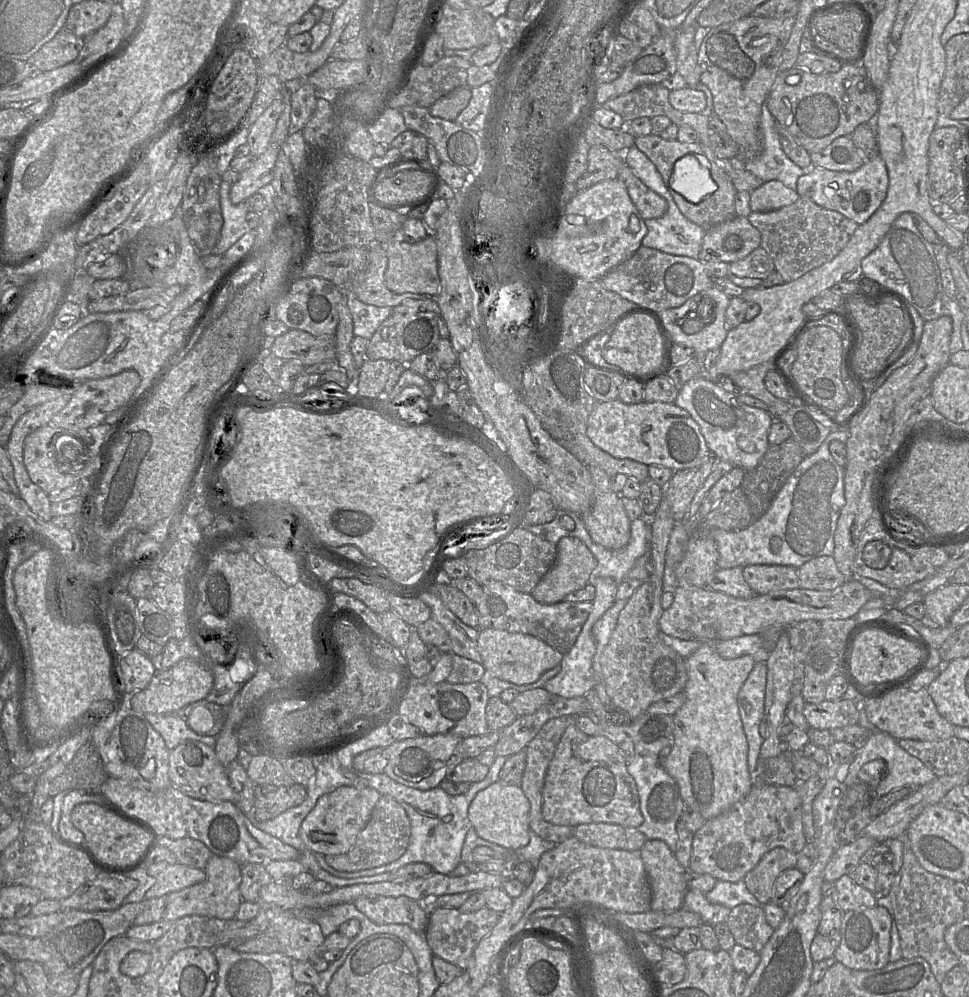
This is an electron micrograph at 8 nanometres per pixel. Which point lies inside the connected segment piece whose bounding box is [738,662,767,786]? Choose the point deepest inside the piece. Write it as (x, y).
(751, 697)

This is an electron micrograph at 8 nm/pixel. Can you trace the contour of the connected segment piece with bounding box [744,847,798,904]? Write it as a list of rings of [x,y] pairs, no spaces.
[[[776,847],[764,854],[759,863],[744,877],[750,893],[761,904],[770,902],[777,877],[783,871],[797,867],[797,859],[797,854],[783,847]]]

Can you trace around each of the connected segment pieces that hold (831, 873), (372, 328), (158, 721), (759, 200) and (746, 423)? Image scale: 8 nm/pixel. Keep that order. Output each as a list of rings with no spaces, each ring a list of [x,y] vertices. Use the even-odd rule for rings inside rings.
[[[859,836],[848,844],[842,845],[830,858],[824,870],[824,881],[835,882],[848,875],[859,864],[864,853],[879,844],[873,838]]]
[[[345,294],[346,304],[353,321],[354,336],[370,339],[381,323],[386,320],[393,307],[376,307],[356,299],[353,294]]]
[[[144,714],[152,727],[162,736],[169,750],[185,740],[197,740],[215,748],[216,737],[199,735],[177,714]]]
[[[770,180],[750,192],[749,206],[752,212],[768,212],[791,205],[798,198],[796,190],[778,180]]]
[[[697,376],[679,390],[675,405],[686,410],[695,420],[711,454],[744,471],[755,468],[768,447],[768,432],[774,418],[768,411],[750,407],[737,401],[736,396],[724,390],[716,381]]]

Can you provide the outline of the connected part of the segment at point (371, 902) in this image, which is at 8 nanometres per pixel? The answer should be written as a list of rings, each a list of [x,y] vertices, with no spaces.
[[[407,896],[359,897],[355,906],[376,924],[406,924],[426,932],[430,910]]]

